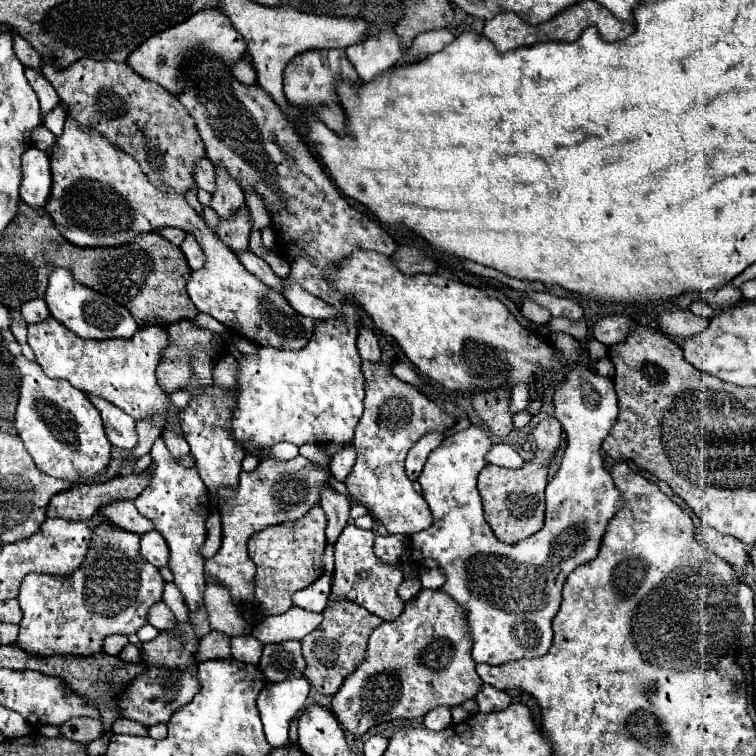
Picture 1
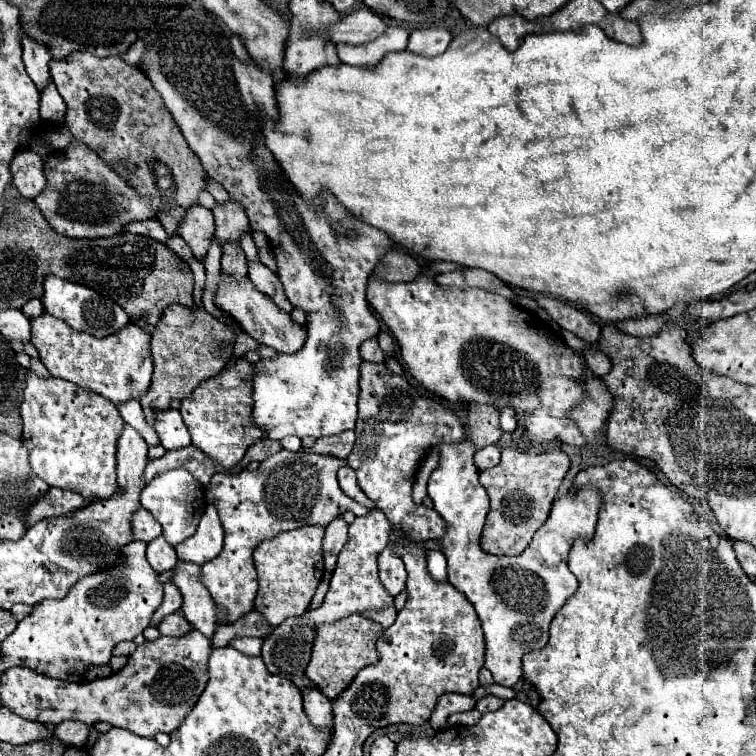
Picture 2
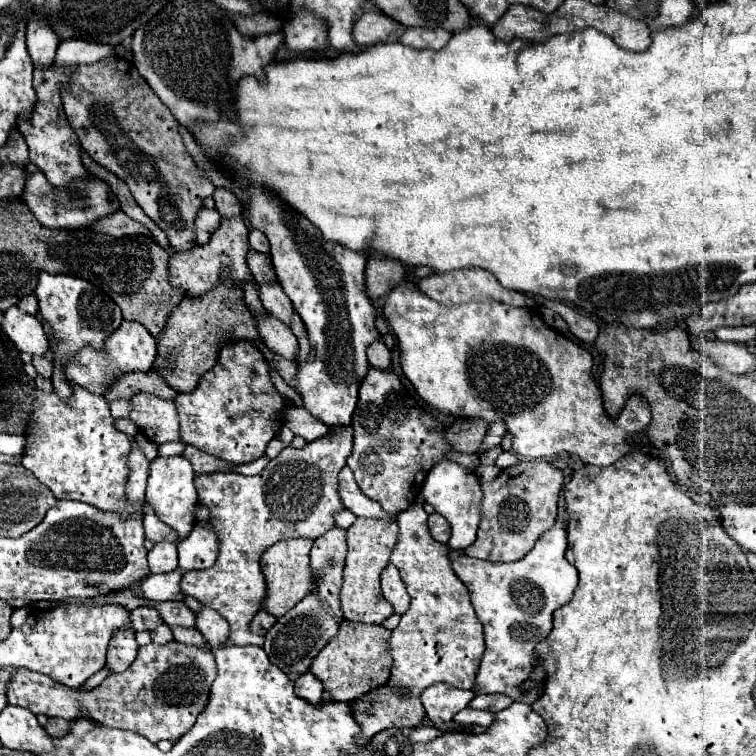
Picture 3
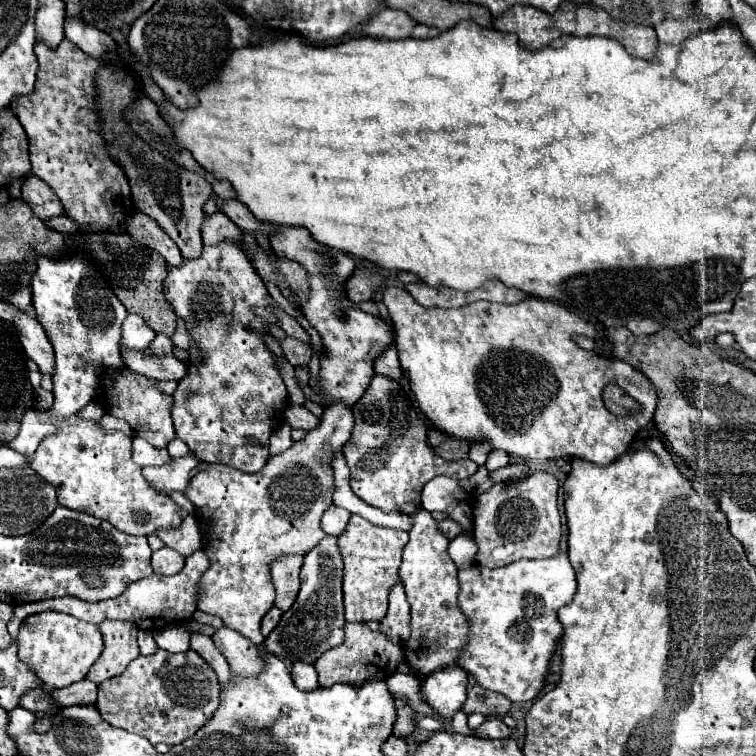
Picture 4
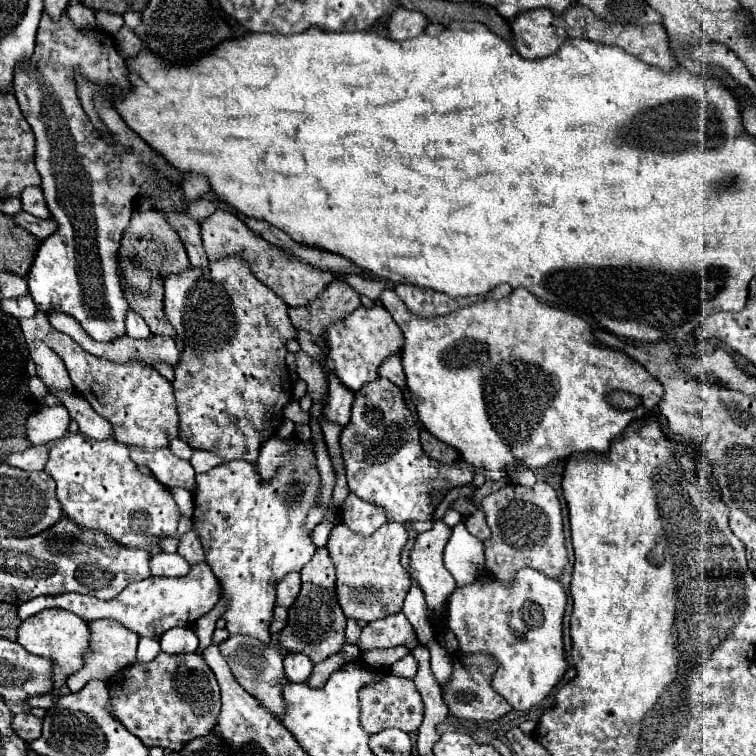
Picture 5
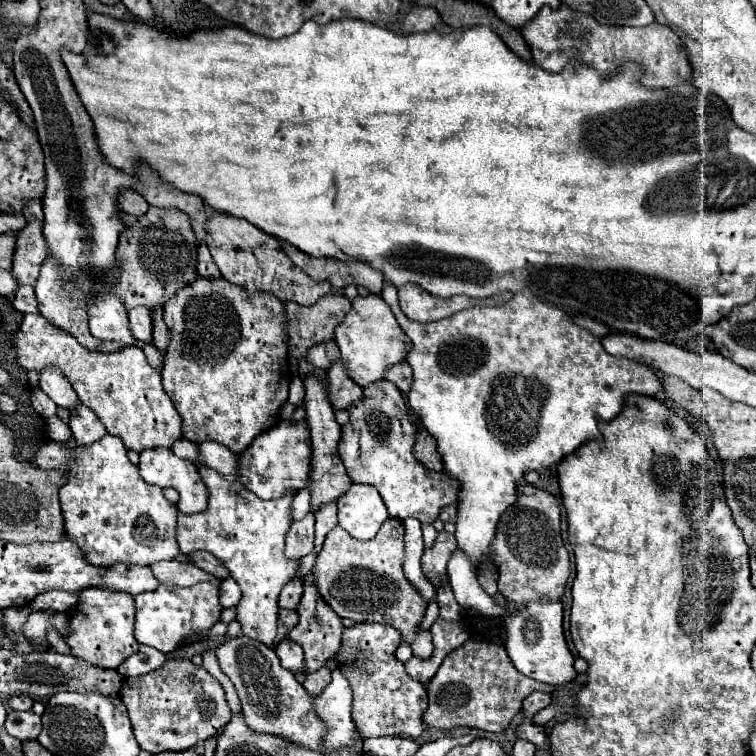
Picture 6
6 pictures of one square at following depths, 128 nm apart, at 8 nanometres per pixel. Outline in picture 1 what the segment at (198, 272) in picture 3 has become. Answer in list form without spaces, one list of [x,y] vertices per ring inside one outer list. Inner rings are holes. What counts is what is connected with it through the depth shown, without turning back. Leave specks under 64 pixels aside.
[[[216,168],[216,192],[212,194],[210,208],[216,210],[220,218],[232,216],[244,204],[244,192],[236,180],[226,172],[226,168]]]

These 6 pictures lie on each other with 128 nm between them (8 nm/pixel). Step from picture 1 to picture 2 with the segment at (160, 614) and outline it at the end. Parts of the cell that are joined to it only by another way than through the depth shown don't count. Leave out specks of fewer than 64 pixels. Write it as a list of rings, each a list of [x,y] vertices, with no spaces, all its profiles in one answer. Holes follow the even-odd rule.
[[[178,610],[174,614],[168,614],[162,618],[162,622],[158,624],[158,630],[160,634],[166,634],[166,636],[182,636],[186,632],[190,632],[190,624],[184,620],[184,614]]]

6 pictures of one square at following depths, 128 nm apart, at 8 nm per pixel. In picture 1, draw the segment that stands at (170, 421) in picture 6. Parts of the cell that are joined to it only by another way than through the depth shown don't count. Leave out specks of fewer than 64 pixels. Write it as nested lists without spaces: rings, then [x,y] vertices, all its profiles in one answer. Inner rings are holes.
[[[162,436],[162,438],[164,438],[164,442],[166,442],[166,446],[174,458],[182,458],[184,454],[190,454],[186,440],[176,440],[174,436]]]

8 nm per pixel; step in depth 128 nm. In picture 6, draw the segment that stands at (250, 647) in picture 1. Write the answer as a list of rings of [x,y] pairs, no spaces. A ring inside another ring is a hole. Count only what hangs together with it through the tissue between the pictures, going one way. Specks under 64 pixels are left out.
[[[336,360],[328,370],[328,398],[334,410],[348,410],[354,400],[362,396],[362,388],[348,378],[340,360]],[[200,466],[198,470],[210,492],[208,508],[200,514],[178,514],[176,538],[180,552],[190,554],[206,550],[228,568],[230,576],[242,590],[242,598],[236,606],[236,620],[240,622],[242,634],[272,646],[276,638],[278,594],[300,568],[300,560],[286,558],[284,552],[284,540],[292,526],[290,512],[296,492],[290,490],[276,500],[262,500],[240,482],[240,474],[226,478],[208,466]]]

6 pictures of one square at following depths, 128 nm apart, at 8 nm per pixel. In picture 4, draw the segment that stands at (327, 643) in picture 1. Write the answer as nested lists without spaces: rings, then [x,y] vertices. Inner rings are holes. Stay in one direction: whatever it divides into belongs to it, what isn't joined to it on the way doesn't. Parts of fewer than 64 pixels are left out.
[[[350,624],[344,626],[346,638],[340,646],[334,646],[332,650],[324,652],[314,668],[318,672],[318,684],[322,688],[330,688],[334,684],[348,684],[354,688],[360,688],[368,680],[388,680],[400,666],[404,654],[400,644],[394,644],[384,632],[374,632],[368,628],[368,624]]]

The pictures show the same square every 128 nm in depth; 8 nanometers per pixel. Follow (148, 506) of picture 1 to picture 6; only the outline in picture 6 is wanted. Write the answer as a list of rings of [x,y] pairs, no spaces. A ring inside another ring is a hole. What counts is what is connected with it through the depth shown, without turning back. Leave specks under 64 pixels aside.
[[[204,442],[200,444],[200,454],[196,464],[204,464],[208,468],[214,468],[216,472],[222,472],[224,476],[236,474],[236,454],[232,454],[226,446],[216,442]],[[238,636],[218,646],[216,656],[222,672],[236,686],[246,724],[252,730],[276,734],[284,740],[320,752],[320,736],[324,736],[324,724],[320,724],[320,720],[316,720],[316,712],[312,712],[312,696],[308,696],[292,672],[280,666],[274,648],[254,638]]]

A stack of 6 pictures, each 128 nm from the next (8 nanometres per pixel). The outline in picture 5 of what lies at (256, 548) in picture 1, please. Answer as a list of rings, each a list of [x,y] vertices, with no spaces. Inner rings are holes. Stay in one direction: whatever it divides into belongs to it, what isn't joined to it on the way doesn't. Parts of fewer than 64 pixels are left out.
[[[290,572],[288,576],[284,576],[278,586],[276,586],[276,604],[278,606],[292,606],[292,602],[296,600],[298,592],[300,592],[300,574],[298,572]]]

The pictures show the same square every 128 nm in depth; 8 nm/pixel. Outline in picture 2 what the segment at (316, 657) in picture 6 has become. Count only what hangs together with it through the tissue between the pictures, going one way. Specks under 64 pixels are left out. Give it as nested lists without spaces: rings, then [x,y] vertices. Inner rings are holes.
[[[338,514],[328,526],[324,534],[324,546],[322,546],[322,556],[324,556],[324,566],[326,572],[332,572],[336,566],[336,556],[340,554],[342,546],[348,540],[348,524],[342,514]],[[288,618],[276,628],[276,632],[264,640],[262,660],[268,672],[284,676],[298,688],[310,686],[304,670],[312,652],[314,628],[304,628],[296,624],[298,618]]]

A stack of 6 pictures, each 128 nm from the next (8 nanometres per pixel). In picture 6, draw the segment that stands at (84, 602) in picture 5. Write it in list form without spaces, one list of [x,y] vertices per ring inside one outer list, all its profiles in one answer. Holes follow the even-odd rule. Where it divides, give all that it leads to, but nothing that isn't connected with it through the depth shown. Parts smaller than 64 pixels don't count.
[[[200,582],[190,588],[158,586],[154,592],[136,594],[134,602],[136,602],[136,622],[134,622],[136,640],[140,644],[158,648],[164,654],[176,650],[186,636],[200,634],[210,626],[214,626],[222,612],[218,604],[218,586],[212,582]],[[44,592],[44,594],[40,594],[40,596],[36,596],[36,600],[30,604],[30,608],[32,610],[46,610],[46,608],[50,608],[50,610],[68,610],[68,608],[72,608],[72,606],[76,606],[78,604],[78,596],[72,592]]]

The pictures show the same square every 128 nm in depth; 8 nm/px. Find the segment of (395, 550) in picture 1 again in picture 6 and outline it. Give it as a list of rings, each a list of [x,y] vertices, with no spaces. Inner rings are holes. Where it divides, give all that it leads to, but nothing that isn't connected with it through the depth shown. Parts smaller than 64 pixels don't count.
[[[362,622],[354,628],[346,628],[342,636],[342,648],[338,652],[340,670],[348,676],[354,690],[352,720],[364,738],[400,734],[418,738],[422,734],[422,714],[428,708],[428,694],[422,684],[412,680],[404,664],[394,658],[400,644],[400,632],[382,622]]]

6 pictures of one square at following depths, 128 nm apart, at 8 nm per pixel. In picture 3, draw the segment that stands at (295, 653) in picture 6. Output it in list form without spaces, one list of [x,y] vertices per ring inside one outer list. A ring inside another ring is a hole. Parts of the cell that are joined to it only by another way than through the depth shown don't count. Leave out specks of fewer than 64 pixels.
[[[310,672],[302,674],[302,676],[294,682],[294,686],[296,686],[296,696],[304,698],[306,702],[310,702],[310,704],[314,704],[314,706],[320,706],[320,704],[322,704],[322,700],[324,700],[324,698],[322,698],[324,688],[322,688],[320,680],[316,680],[316,676],[312,676]]]

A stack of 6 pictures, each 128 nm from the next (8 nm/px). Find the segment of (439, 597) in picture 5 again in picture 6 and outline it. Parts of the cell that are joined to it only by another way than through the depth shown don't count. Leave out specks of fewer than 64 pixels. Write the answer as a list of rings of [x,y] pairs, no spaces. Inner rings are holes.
[[[442,530],[438,532],[438,538],[432,548],[426,548],[422,554],[422,572],[430,580],[432,586],[440,586],[442,578],[446,576],[446,562],[450,552],[456,548],[456,538],[454,534]]]

